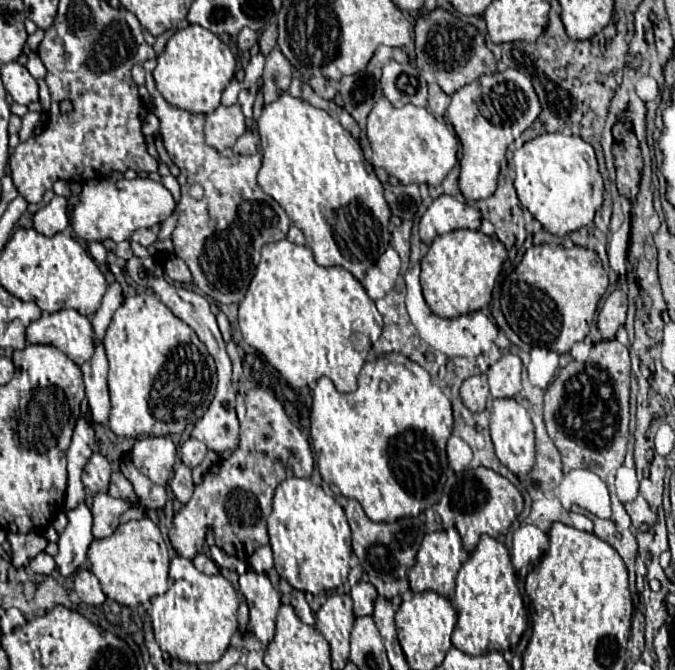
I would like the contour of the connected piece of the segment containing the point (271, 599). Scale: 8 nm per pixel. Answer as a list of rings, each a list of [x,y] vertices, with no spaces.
[[[246,572],[240,576],[240,590],[249,606],[248,631],[256,634],[266,650],[276,632],[276,614],[280,608],[280,592],[266,576]]]

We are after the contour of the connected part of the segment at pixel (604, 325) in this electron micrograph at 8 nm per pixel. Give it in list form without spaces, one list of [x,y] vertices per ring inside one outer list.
[[[618,284],[618,288],[606,298],[598,314],[598,332],[602,340],[614,340],[618,328],[626,320],[626,306],[628,306],[626,294],[620,290],[620,284]]]

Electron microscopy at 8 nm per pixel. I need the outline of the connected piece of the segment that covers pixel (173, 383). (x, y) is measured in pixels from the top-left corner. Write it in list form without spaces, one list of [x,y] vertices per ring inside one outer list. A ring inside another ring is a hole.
[[[144,292],[126,298],[114,312],[102,344],[110,362],[108,388],[112,410],[108,426],[116,436],[136,438],[142,434],[164,436],[168,432],[182,432],[212,402],[216,382],[214,360],[194,330],[176,318],[154,294]]]

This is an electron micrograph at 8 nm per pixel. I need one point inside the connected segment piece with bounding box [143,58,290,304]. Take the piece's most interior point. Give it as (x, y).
(224, 218)

